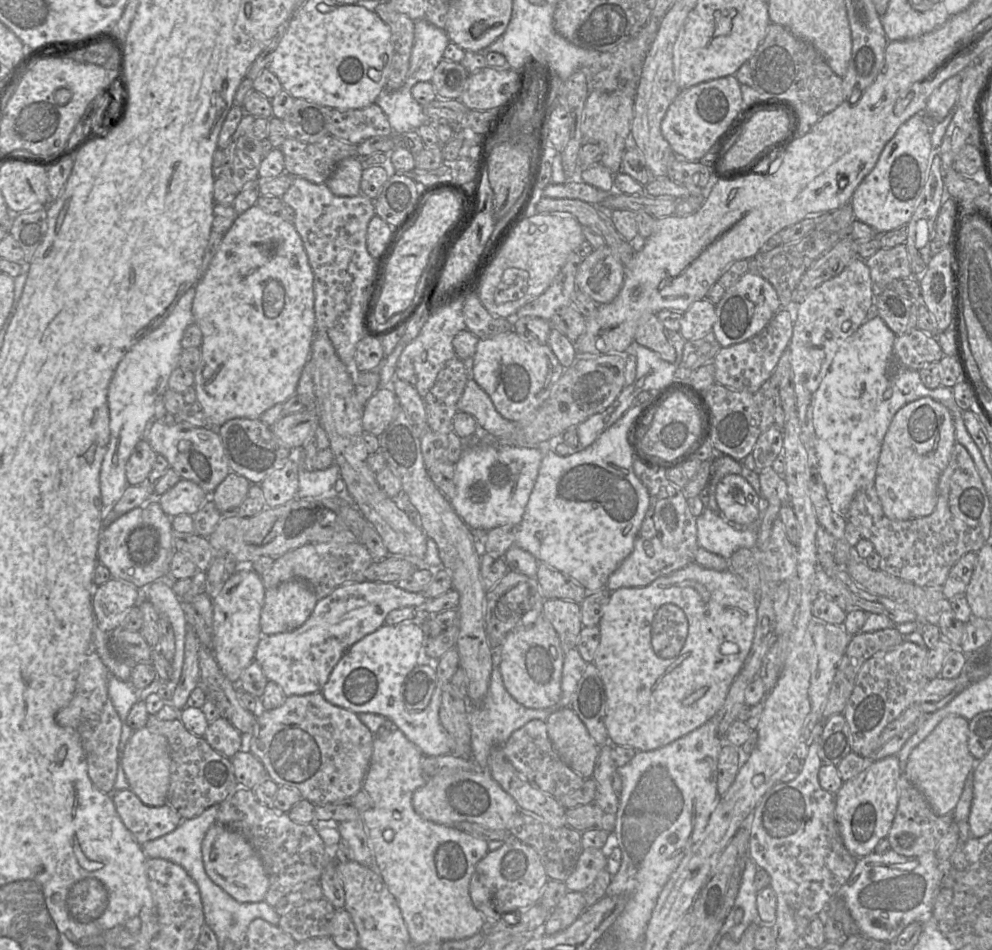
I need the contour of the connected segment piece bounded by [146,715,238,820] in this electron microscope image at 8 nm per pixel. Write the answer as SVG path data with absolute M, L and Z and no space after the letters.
M149 715L146 727L165 736L170 746L170 786L166 804L182 820L193 819L209 807L221 804L238 788L234 768L229 758L216 752L203 737L190 733L180 719L163 721Z

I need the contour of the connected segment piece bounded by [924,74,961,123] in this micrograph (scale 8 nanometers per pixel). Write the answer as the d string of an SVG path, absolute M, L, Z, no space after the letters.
M956 74L944 81L928 98L925 115L933 123L942 121L947 114L955 107L961 76Z

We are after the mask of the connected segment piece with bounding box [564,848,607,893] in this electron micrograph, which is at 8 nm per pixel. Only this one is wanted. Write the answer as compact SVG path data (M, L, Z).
M584 849L575 869L564 881L567 889L582 893L594 882L599 872L606 870L606 865L607 856L601 849Z

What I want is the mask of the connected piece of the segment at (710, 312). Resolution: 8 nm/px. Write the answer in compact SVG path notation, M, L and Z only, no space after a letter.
M707 299L698 300L683 313L679 332L686 341L702 337L712 331L715 319L715 305Z

